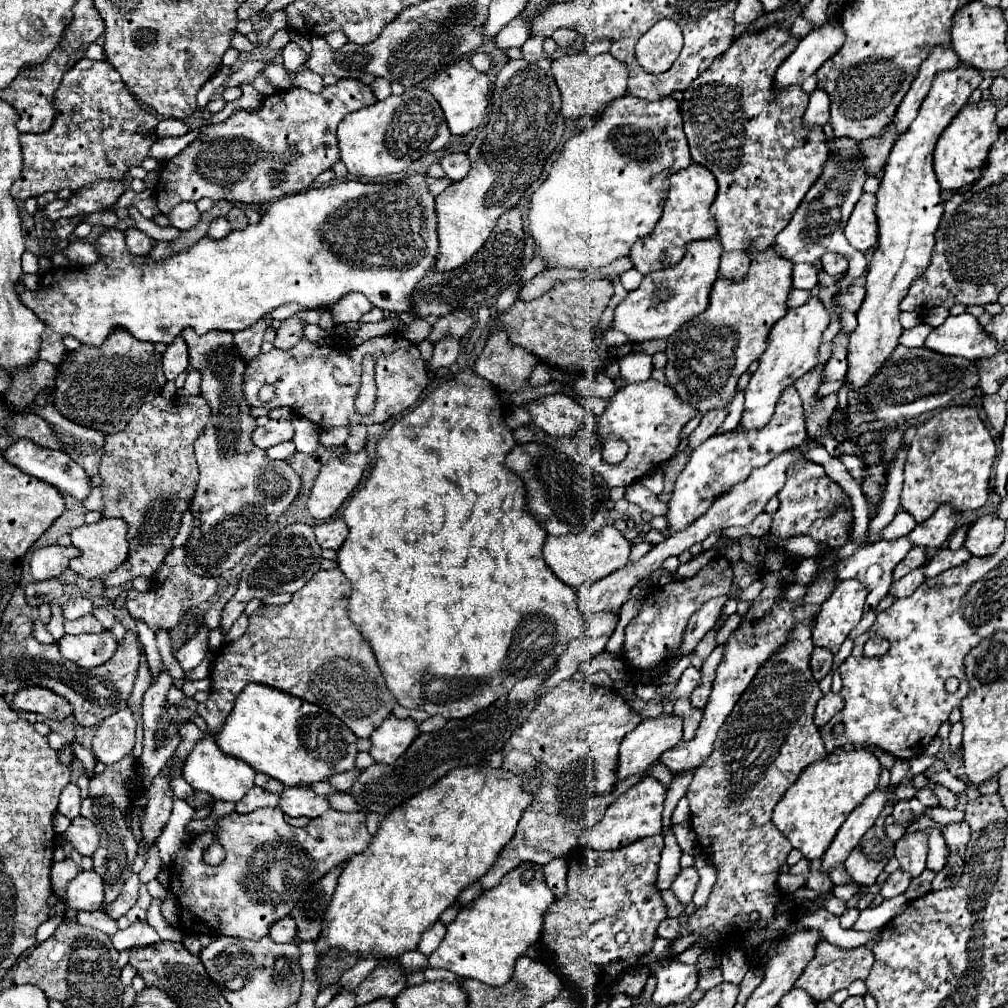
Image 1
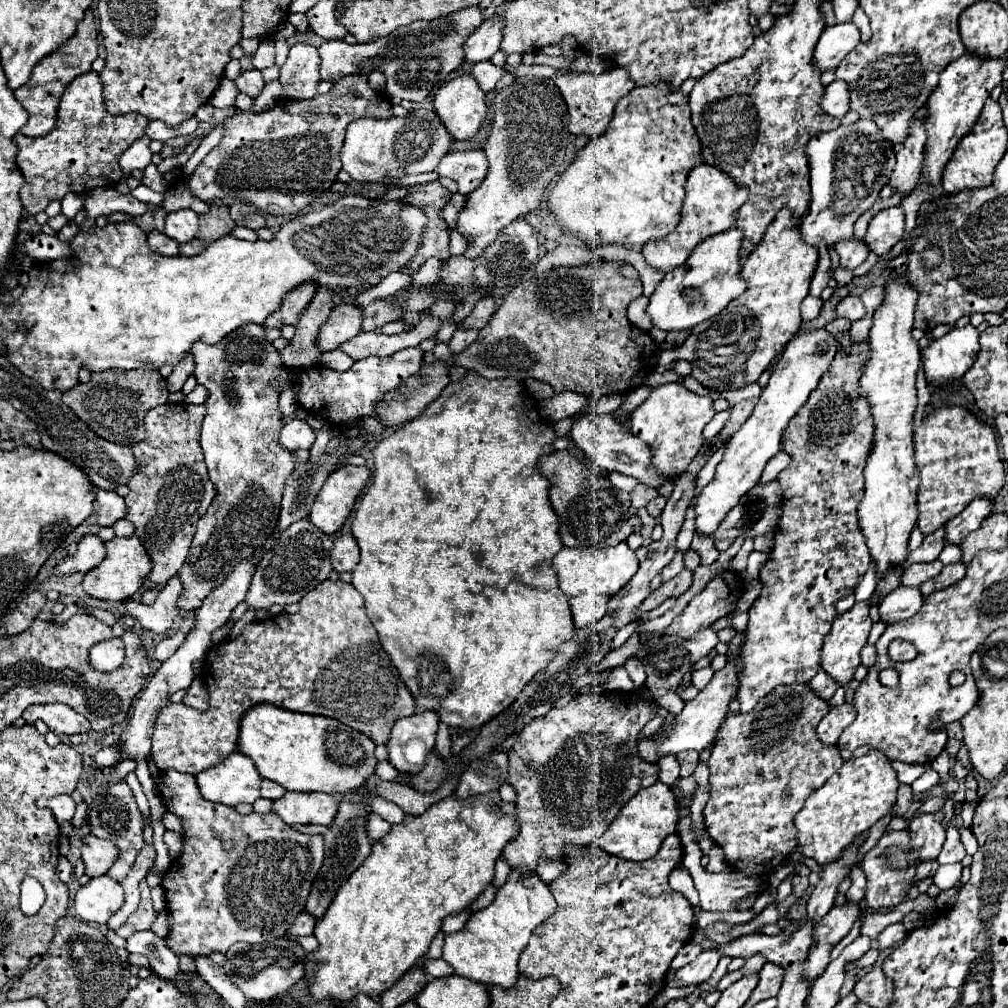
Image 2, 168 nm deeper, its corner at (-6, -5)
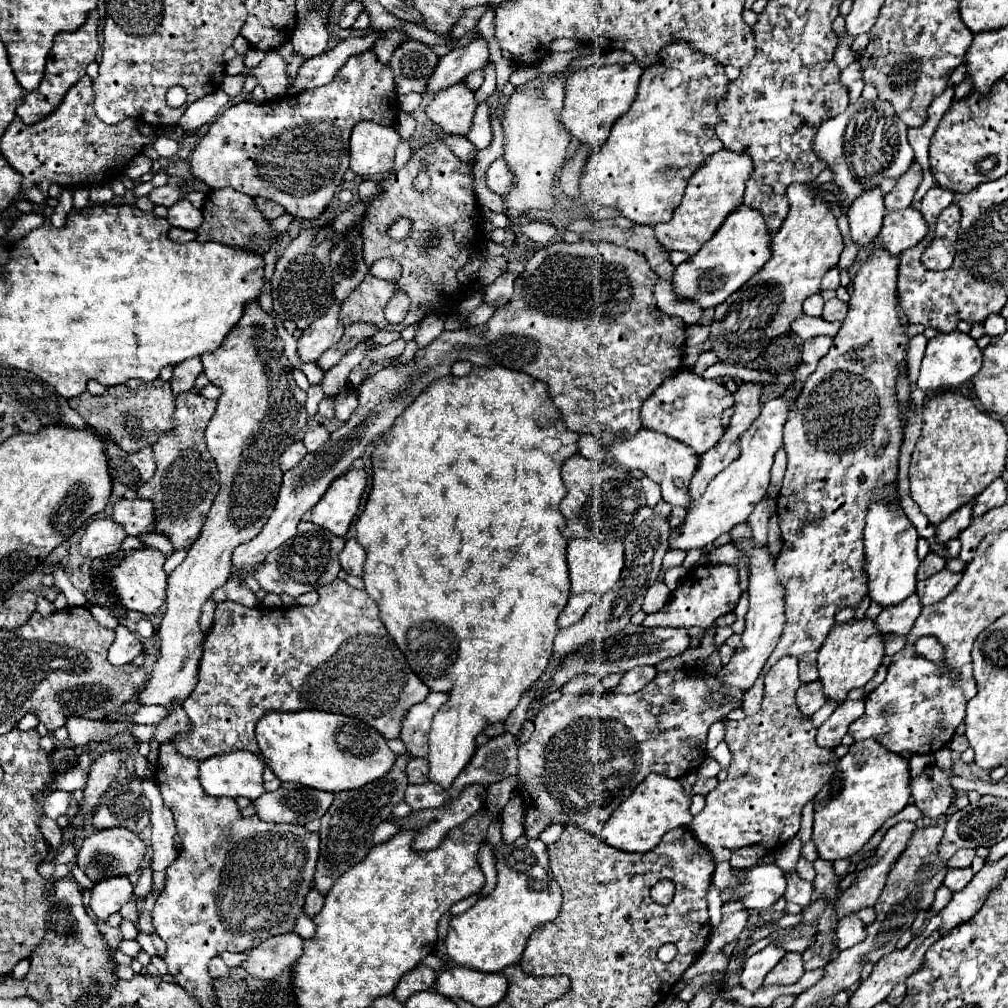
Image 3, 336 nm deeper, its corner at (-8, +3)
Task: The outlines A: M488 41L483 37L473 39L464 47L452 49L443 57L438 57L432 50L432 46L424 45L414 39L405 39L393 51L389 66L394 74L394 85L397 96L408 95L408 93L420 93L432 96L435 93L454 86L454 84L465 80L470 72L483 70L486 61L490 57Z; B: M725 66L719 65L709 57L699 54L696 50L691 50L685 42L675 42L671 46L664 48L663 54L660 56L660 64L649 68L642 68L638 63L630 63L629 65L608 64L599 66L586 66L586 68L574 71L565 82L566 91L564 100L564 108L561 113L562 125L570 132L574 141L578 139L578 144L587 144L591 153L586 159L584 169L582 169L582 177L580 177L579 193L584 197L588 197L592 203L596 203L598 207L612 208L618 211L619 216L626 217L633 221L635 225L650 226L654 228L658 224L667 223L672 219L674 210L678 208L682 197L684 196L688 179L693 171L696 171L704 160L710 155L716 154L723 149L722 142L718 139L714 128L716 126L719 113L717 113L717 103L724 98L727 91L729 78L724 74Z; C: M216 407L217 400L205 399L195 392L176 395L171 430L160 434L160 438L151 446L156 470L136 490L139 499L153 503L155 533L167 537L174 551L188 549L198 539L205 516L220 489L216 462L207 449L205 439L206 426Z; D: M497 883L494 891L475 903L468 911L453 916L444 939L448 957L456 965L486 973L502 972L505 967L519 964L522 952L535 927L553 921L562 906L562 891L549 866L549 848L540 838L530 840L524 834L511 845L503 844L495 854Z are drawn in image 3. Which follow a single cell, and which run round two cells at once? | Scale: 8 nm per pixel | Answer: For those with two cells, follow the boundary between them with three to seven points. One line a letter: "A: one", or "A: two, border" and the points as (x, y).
A: two, border (440, 57), (431, 72), (431, 76), (427, 80), (427, 92)
B: two, border (643, 68), (632, 102), (615, 119), (609, 130), (609, 135), (591, 151)
C: one
D: one

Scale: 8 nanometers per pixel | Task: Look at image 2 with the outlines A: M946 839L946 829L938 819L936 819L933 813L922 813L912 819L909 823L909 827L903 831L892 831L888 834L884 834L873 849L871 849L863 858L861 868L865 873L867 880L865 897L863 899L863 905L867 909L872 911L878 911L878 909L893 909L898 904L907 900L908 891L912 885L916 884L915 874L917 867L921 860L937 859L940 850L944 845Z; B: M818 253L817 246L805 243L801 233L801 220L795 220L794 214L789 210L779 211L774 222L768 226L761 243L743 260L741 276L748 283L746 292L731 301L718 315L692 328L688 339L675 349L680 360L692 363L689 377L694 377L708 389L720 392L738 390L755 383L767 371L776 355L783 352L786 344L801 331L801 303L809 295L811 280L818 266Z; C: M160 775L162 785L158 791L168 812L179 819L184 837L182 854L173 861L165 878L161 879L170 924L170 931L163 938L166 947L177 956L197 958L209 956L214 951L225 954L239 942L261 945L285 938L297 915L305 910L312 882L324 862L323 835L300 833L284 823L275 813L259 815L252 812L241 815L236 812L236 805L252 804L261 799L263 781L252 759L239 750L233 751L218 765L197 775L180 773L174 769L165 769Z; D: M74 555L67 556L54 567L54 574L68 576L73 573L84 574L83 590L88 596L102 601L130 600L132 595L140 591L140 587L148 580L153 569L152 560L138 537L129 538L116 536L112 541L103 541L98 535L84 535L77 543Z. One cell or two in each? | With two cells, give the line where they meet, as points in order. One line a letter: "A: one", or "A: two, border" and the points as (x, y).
A: two, border (907, 829), (911, 847), (921, 859)
B: one
C: two, border (195, 775), (197, 787), (203, 796), (213, 802), (233, 807)
D: two, border (107, 542), (105, 544), (106, 554), (103, 561), (90, 568), (84, 574)

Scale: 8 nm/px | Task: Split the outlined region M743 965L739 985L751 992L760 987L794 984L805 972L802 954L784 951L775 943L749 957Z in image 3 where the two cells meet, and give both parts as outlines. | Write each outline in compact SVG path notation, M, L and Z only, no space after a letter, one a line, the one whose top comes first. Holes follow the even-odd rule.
M771 943L765 949L749 957L743 963L744 969L740 972L739 985L748 991L757 991L763 985L765 975L778 964L785 953L787 951L784 951L784 948L777 947L775 943Z
M787 952L778 964L765 975L761 987L794 984L803 976L803 972L805 971L803 969L802 954Z

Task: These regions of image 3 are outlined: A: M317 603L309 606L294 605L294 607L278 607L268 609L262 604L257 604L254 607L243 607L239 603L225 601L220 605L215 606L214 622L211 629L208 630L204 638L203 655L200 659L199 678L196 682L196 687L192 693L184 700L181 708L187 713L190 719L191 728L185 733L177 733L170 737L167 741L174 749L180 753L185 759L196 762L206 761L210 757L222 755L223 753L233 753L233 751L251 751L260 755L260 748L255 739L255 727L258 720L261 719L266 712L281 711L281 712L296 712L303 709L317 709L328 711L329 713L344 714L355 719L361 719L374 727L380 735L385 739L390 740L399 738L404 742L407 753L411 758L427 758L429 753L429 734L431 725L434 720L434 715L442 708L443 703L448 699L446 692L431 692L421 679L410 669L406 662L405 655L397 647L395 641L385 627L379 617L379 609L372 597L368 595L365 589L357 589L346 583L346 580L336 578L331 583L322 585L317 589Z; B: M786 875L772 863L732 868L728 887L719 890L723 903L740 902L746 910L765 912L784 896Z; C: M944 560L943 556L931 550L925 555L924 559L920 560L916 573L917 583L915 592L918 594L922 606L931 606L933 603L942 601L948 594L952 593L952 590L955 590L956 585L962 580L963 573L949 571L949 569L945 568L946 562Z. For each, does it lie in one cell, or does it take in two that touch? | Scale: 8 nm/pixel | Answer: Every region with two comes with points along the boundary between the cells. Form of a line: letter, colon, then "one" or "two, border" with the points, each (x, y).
A: two, border (431, 692), (405, 713), (401, 721), (399, 737)
B: one
C: two, border (945, 568), (926, 578), (917, 580)

